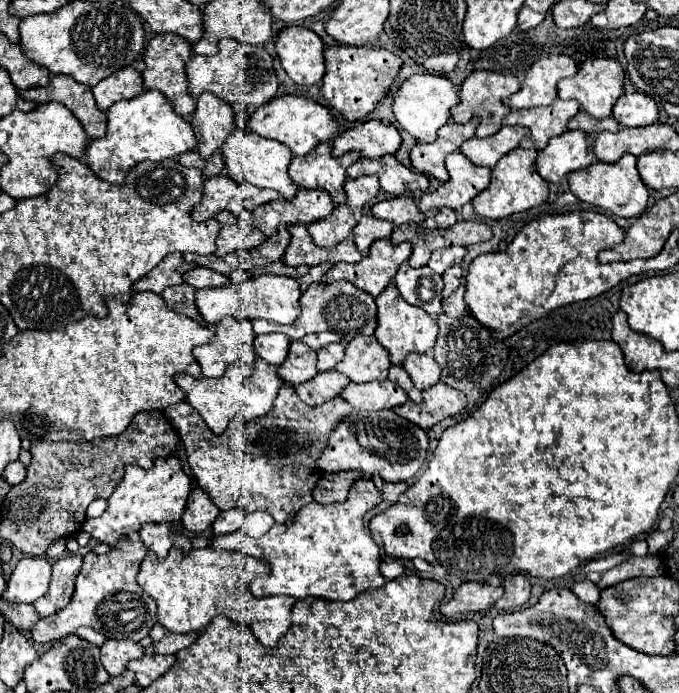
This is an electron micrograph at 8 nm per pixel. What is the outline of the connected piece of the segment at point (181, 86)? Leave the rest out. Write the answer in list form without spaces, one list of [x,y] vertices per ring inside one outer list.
[[[157,34],[155,38],[149,40],[145,54],[143,54],[145,72],[141,76],[143,76],[145,88],[151,88],[151,90],[155,88],[163,92],[167,100],[171,102],[173,110],[183,118],[189,118],[195,108],[195,98],[187,92],[187,76],[185,76],[185,62],[189,62],[191,54],[193,54],[191,44],[177,34]]]

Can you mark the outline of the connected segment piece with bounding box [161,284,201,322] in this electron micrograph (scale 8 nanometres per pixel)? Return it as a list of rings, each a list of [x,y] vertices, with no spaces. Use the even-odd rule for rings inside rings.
[[[189,284],[169,286],[161,292],[161,296],[171,310],[201,322],[201,314],[197,312],[197,306],[195,306],[195,288],[193,286],[189,286]]]

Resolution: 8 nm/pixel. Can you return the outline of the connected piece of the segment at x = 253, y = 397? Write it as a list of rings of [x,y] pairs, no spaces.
[[[257,358],[253,374],[249,378],[239,380],[237,368],[229,366],[227,372],[221,378],[193,378],[189,374],[175,374],[177,386],[185,392],[185,402],[191,404],[207,422],[207,426],[215,434],[223,434],[227,424],[241,412],[245,418],[249,418],[251,408],[271,408],[273,400],[277,398],[277,390],[281,388],[281,380],[277,376],[277,366]]]

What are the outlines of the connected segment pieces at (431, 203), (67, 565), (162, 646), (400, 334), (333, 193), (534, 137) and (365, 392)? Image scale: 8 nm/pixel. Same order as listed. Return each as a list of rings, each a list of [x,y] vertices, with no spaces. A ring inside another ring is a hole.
[[[453,152],[447,156],[449,180],[441,184],[433,192],[425,192],[419,200],[419,210],[431,208],[451,208],[461,210],[463,204],[471,202],[481,190],[489,186],[491,170],[485,166],[475,166],[461,152]]]
[[[67,554],[53,564],[53,574],[47,594],[33,602],[33,606],[41,616],[51,616],[69,604],[75,590],[75,578],[81,570],[81,562],[83,562],[81,556]]]
[[[155,624],[149,636],[153,640],[153,648],[157,654],[177,654],[185,646],[193,644],[199,638],[199,632],[175,634],[175,632],[169,632],[167,628],[163,628],[161,624]]]
[[[389,284],[375,298],[375,304],[377,304],[375,338],[389,352],[391,364],[401,364],[401,360],[405,360],[405,356],[411,352],[419,352],[419,354],[431,352],[435,338],[437,338],[437,322],[427,312],[423,312],[417,306],[405,304],[405,300],[401,300],[401,296],[393,284]]]
[[[321,142],[305,156],[293,156],[289,164],[289,176],[299,188],[321,188],[329,192],[335,206],[345,204],[345,170],[357,162],[357,152],[347,152],[345,156],[333,158],[331,144]]]
[[[555,100],[549,106],[533,110],[511,110],[503,124],[517,124],[529,128],[529,138],[521,142],[521,148],[543,150],[553,136],[559,136],[567,130],[569,118],[579,112],[575,100]]]
[[[373,380],[367,384],[347,384],[341,394],[353,408],[365,412],[377,412],[405,404],[409,398],[391,380]]]

